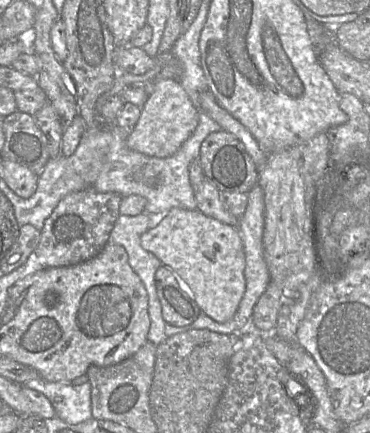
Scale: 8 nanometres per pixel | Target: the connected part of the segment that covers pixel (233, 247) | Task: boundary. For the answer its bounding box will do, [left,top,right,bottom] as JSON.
[140,208,246,323]

